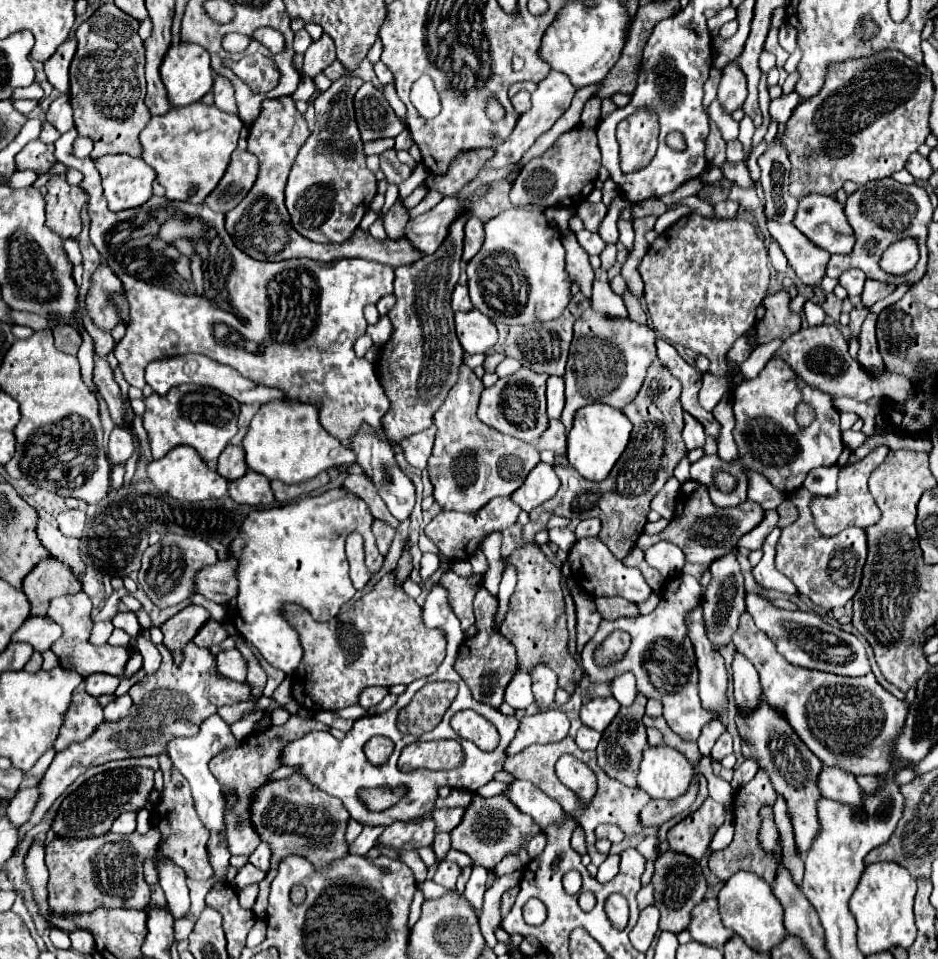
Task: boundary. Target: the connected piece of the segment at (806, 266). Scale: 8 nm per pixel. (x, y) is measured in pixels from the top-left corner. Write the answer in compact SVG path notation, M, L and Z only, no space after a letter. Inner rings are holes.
M767 223L767 229L771 237L781 245L797 277L805 285L819 285L819 281L825 275L825 265L831 255L823 251L821 247L813 245L795 225Z

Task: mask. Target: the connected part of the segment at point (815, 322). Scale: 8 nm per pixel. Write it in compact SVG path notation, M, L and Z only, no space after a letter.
M806 301L803 311L805 311L806 321L809 326L818 326L824 323L825 312L819 305L815 305L811 301Z

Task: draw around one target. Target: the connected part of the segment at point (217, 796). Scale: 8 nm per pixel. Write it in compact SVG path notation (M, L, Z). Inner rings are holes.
M211 715L207 721L203 721L201 725L201 733L197 733L195 737L175 737L167 743L167 755L173 763L173 767L177 767L181 771L181 775L189 781L191 785L191 793L193 793L193 801L195 801L195 809L197 809L197 815L199 819L203 821L203 825L209 829L211 837L209 837L209 843L207 843L207 851L209 851L209 863L213 867L213 877L215 881L219 883L227 883L227 871L229 871L229 849L227 849L227 827L225 827L225 819L223 819L223 813L225 813L225 799L223 799L223 793L221 793L221 785L219 781L211 775L207 763L219 753L223 751L225 747L235 747L235 739L231 735L231 729L229 725L219 719L219 715Z

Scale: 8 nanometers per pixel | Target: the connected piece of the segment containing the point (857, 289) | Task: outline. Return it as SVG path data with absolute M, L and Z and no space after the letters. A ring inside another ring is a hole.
M851 269L851 271L845 271L841 277L839 277L839 283L847 289L849 297L855 297L855 295L861 295L863 293L863 283L865 283L867 277L863 277L863 271L859 269Z

